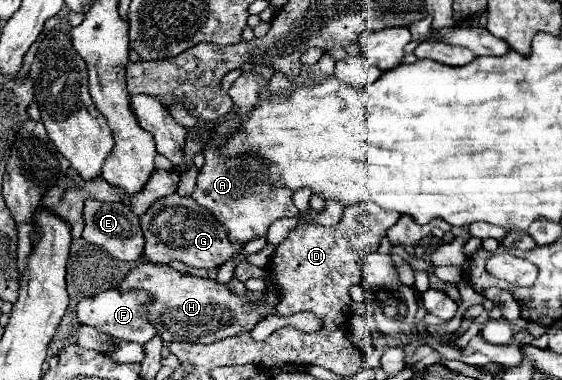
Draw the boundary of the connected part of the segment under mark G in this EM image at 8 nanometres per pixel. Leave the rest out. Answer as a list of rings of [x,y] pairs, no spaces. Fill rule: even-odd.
[[[178,193],[152,203],[140,217],[140,225],[146,239],[144,257],[154,265],[170,265],[178,259],[194,269],[216,269],[242,249],[242,245],[232,245],[228,241],[224,227],[212,213],[200,209],[192,197],[180,197]]]

